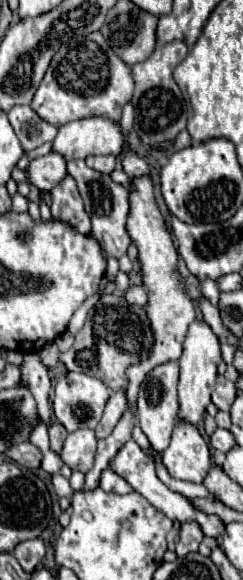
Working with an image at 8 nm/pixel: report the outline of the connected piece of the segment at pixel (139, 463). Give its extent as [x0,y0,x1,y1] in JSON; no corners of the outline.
[112,441,226,537]

